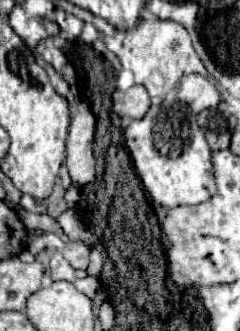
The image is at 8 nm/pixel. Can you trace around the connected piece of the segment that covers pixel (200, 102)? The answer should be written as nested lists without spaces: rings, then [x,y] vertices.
[[[190,74],[184,76],[180,82],[178,100],[186,102],[194,114],[200,114],[206,108],[216,108],[222,102],[222,96],[214,82],[210,82],[206,76]]]

